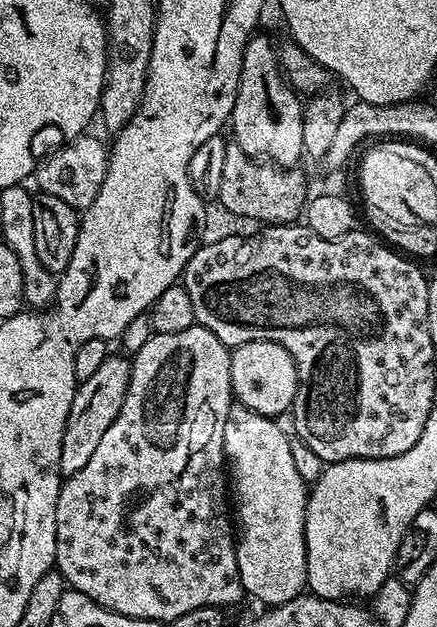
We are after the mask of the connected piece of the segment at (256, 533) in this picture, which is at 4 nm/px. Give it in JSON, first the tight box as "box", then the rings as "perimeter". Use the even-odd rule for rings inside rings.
{"box":[224,405,308,607],"perimeter":[[[241,405],[231,406],[224,425],[226,463],[232,467],[232,483],[238,486],[236,507],[236,546],[240,581],[247,596],[259,599],[262,605],[279,607],[307,590],[306,586],[306,500],[308,485],[296,473],[288,437],[280,433],[280,425],[271,416],[261,415]]]}

